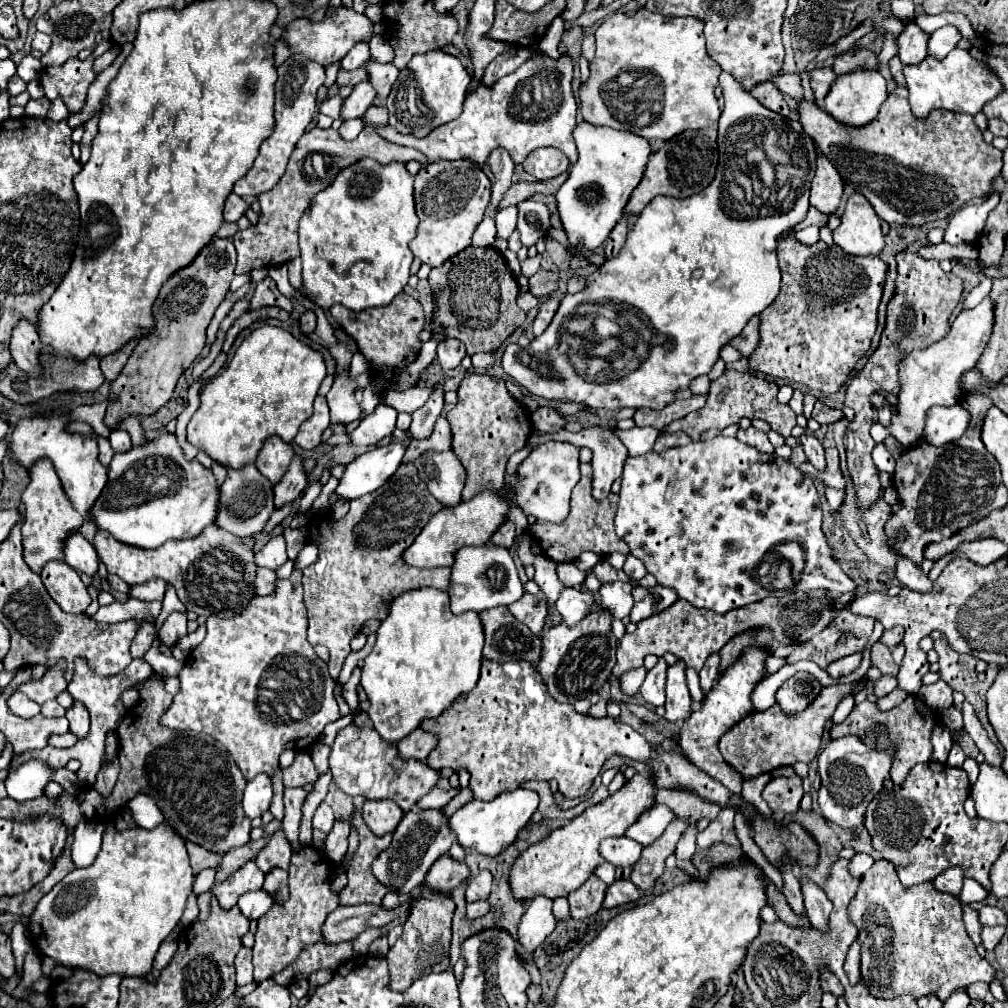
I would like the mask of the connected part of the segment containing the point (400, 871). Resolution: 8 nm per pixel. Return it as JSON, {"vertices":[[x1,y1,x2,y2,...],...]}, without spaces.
{"vertices":[[410,810,400,820,390,848,384,850,372,864,372,872,390,892,396,892,398,896,410,896,420,888,434,860,446,854,454,840,456,836,452,836,452,830,448,828,448,816,444,818,442,810]]}

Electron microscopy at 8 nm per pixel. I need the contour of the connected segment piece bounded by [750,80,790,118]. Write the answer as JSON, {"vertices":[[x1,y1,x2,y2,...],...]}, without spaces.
{"vertices":[[766,80,764,84,756,84,756,88,752,88,750,92,752,92,752,96,756,96,758,102,760,102,762,106,766,106,768,110,772,110,772,112,776,112,776,114,780,114,780,116,784,116,784,118,790,116,790,108,788,108,788,104,784,102,782,92,780,92,772,82]]}

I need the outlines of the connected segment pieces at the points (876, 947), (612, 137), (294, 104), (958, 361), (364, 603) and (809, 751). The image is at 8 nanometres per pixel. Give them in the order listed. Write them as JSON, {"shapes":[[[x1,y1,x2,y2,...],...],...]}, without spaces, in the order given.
{"shapes":[[[888,860,874,862,874,866,862,876,860,888,848,906,848,916,858,928,858,940,862,942,862,980,870,988,872,996,894,998,898,994,912,994,922,998,926,992,936,992,944,1002,950,994,968,988,972,982,994,982,996,970,978,956,962,922,962,904,956,896,938,892,932,882,904,888,896,876,896,868]],[[580,122,572,138,578,148,578,162,570,166,568,180,556,192,558,212,572,246,592,252,608,238,610,230,622,218,622,210,632,190,640,184,652,150,648,140,632,132,592,126,588,122]],[[290,56,280,68,278,68,278,80,276,80,276,102,274,102,274,132,270,138,266,138,260,146,260,154,254,162,254,166,248,170,244,178,240,178,234,184,234,194,238,196,258,196,262,192,268,192,278,184,282,178,286,164,290,160,290,154,298,142,298,138,304,134,306,126,312,122,312,116,316,112,316,90,324,84,324,68,320,64,314,64,302,56]],[[984,298,976,308,962,310,954,320,952,330,940,342,924,350,912,350,908,356,904,356,904,360,900,360,900,394,896,402,896,416,892,416,888,426,882,426,878,422,872,424,870,436,874,438,874,442,884,442,888,436,894,436,904,448,908,448,920,440,928,408,936,404,954,406,960,402,962,376,976,366,976,360,984,352,988,336,992,332,992,322,994,302,990,298]],[[402,464,396,470,396,476,392,476,392,480,388,480,376,492,370,492,360,500,352,500,344,520,334,522,332,514,314,514,312,520,308,522,310,538,320,542,318,560,306,568,302,578,304,606,308,608,308,642,314,646,324,644,330,650,328,672,332,678,338,678,344,658,350,654,350,640,360,632,362,624,368,618,380,618,380,620,386,618,388,606,396,596,424,586,436,590,448,590,450,568,422,570,422,568,412,568,402,560,404,550,414,542,414,538,420,534,430,516,436,514,440,508,442,504,434,496,430,496,426,484,418,478,414,464]],[[870,680,866,682,850,682,850,684,836,684,828,686,820,692,820,696,800,714,796,716,784,716,774,704,766,712,752,712,744,720,740,720,736,726,732,726,722,738,720,738,720,752,724,760,742,774,742,778,752,778,764,772,772,772,780,766,792,766,794,762,810,762,812,758,818,756,824,726,834,714,836,706,840,700,848,694,858,694,864,686,868,686]]]}

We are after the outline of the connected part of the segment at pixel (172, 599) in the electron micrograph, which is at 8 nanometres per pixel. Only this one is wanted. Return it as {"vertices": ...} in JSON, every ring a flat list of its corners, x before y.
{"vertices":[[168,584,168,588,166,588,166,596,164,596,164,600,162,600,162,614,158,616,158,620,156,620,155,624,157,637,161,626,172,612,186,612,186,608,184,608,184,604,178,600,176,590]]}

